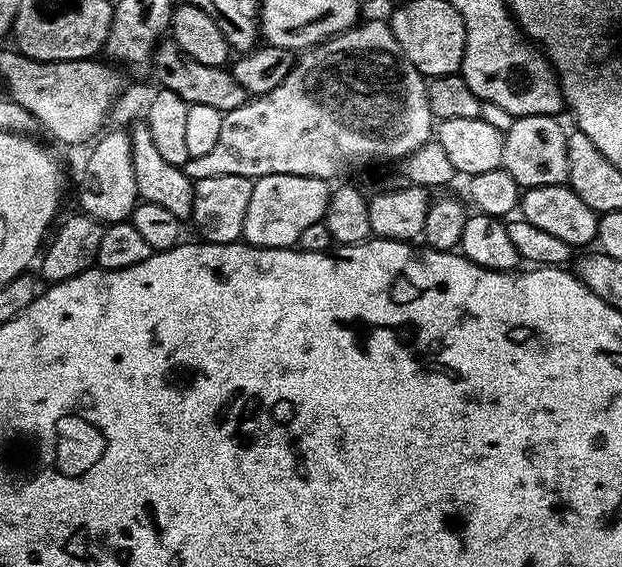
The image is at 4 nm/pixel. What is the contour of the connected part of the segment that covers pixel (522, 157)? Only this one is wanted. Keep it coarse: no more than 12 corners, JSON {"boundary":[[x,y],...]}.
{"boundary":[[519,117],[502,166],[519,187],[564,185],[567,129]]}

